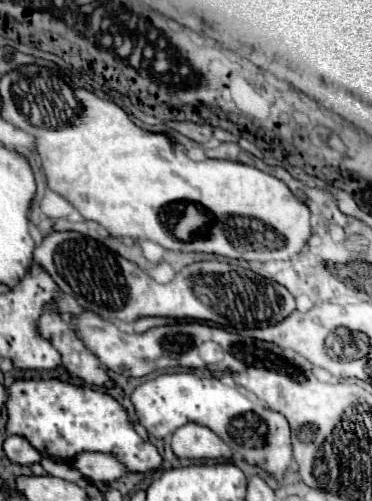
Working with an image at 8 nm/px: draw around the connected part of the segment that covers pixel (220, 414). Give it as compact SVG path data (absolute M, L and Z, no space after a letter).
M164 373L150 379L132 393L132 403L140 417L140 423L156 439L172 435L188 421L204 423L216 431L230 449L238 451L246 463L264 469L274 479L282 479L294 463L290 427L282 413L252 403L234 387L226 387L216 377L198 377L194 373Z

